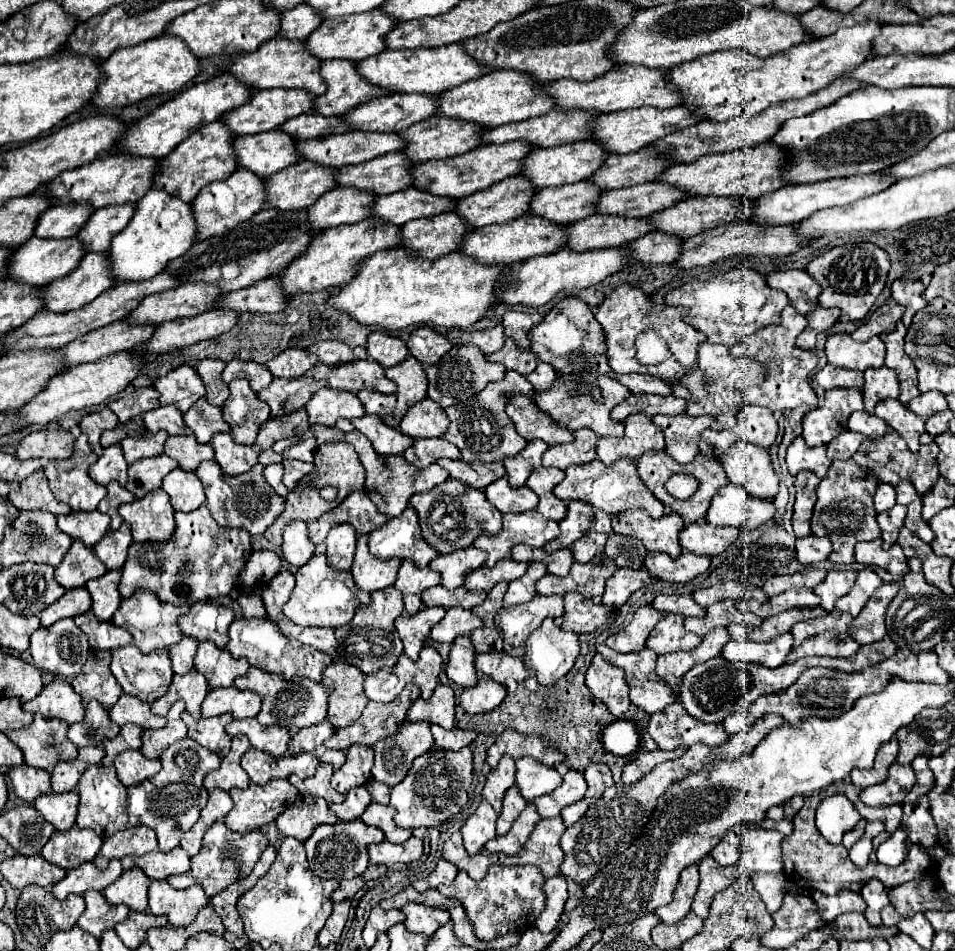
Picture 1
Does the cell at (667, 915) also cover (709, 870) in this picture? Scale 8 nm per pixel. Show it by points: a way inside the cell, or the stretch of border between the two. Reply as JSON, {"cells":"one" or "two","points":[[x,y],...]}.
{"cells":"two","points":[[690,912],[700,883],[698,864]]}

